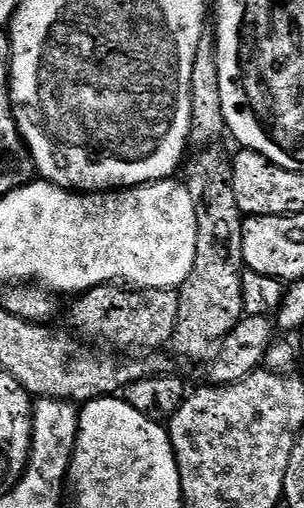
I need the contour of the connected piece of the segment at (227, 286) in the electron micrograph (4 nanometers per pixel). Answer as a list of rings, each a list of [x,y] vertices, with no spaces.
[[[197,153],[183,165],[183,184],[189,188],[197,216],[197,250],[191,275],[179,287],[179,319],[171,342],[181,357],[201,361],[246,316],[241,290],[242,211],[235,203],[231,184],[231,161],[221,153]]]

